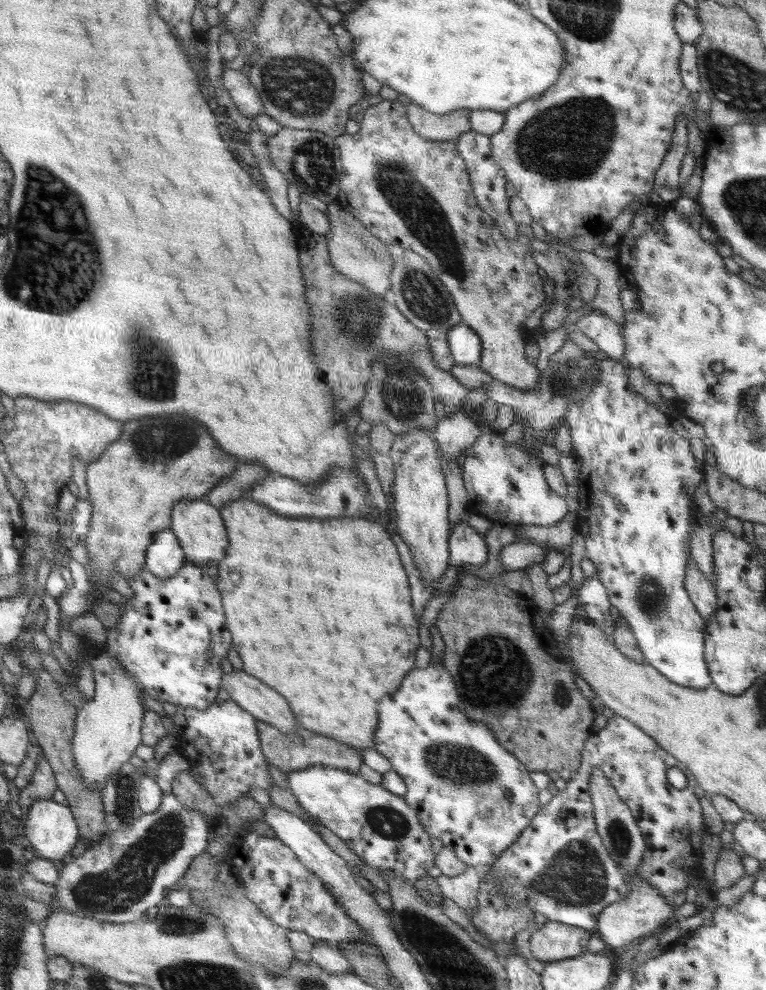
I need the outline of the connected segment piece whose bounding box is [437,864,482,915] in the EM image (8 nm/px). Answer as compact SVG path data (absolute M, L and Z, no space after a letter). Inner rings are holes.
M467 864L464 872L458 876L440 875L437 885L444 897L456 902L468 915L477 907L477 892L481 879L482 868Z

